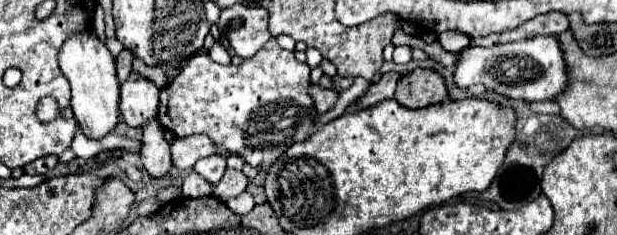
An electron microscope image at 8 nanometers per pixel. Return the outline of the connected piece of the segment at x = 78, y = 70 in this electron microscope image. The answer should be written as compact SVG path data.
M83 29L65 39L59 49L59 67L71 85L71 109L81 131L91 139L103 139L119 121L119 83L115 77L115 59L95 29Z

